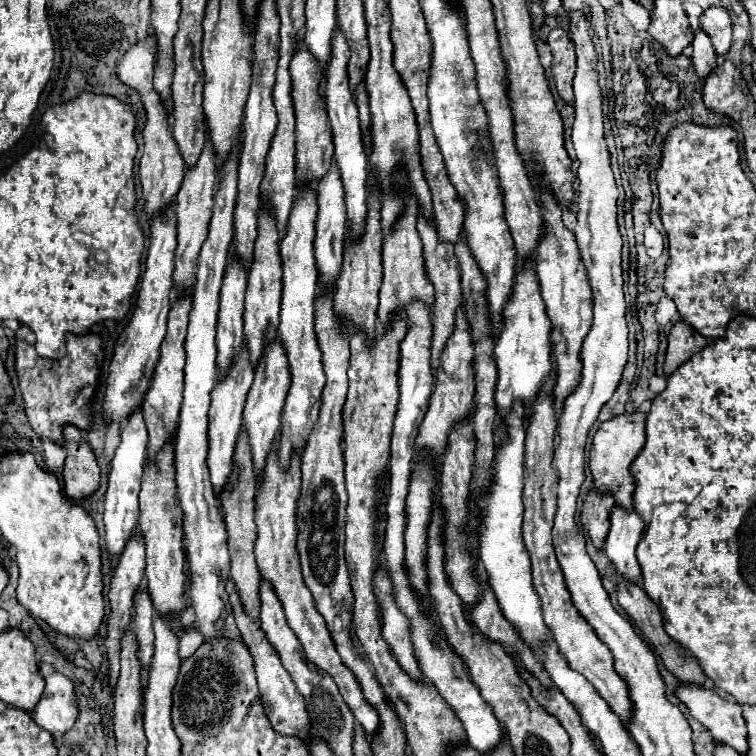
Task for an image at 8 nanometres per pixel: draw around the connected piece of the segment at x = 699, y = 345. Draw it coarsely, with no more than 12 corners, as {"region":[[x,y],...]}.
{"region":[[684,320],[668,334],[664,374],[672,374],[706,346]]}

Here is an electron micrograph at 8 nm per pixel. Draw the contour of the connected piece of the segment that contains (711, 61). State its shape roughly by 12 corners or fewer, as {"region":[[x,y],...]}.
{"region":[[694,30],[692,62],[700,78],[718,64],[708,34]]}

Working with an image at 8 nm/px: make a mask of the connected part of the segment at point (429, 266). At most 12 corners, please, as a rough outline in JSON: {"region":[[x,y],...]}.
{"region":[[418,220],[426,276],[436,290],[432,366],[456,328],[462,304],[454,244]]}

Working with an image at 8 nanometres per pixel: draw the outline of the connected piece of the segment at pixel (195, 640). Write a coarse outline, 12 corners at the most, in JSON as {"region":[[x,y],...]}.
{"region":[[188,628],[180,638],[180,660],[192,656],[204,640]]}

